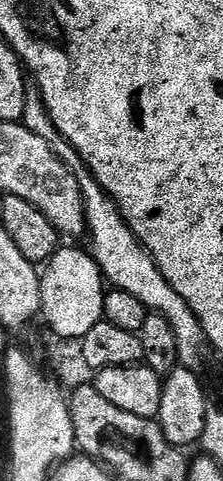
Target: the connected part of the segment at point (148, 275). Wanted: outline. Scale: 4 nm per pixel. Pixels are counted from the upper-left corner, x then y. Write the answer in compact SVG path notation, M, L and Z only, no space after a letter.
M28 90L27 104L21 122L33 133L37 133L37 137L44 139L49 145L49 149L53 149L53 153L57 153L57 157L65 166L74 169L84 197L87 235L89 240L91 239L89 254L95 258L95 263L99 266L104 280L116 291L133 293L133 297L138 297L146 305L148 312L169 321L173 333L177 333L177 353L180 364L184 367L199 369L203 363L203 347L205 348L203 326L199 323L199 319L193 313L193 309L189 309L189 305L185 305L185 297L181 297L181 293L177 293L177 289L173 289L173 285L169 285L169 281L165 281L165 277L159 266L153 261L153 257L141 245L141 241L133 233L133 229L129 229L125 217L119 212L119 206L105 194L98 181L92 177L91 171L84 165L85 161L79 156L77 149L73 149L73 145L69 145L69 141L65 141L65 137L61 137L61 133L47 112L38 90Z

